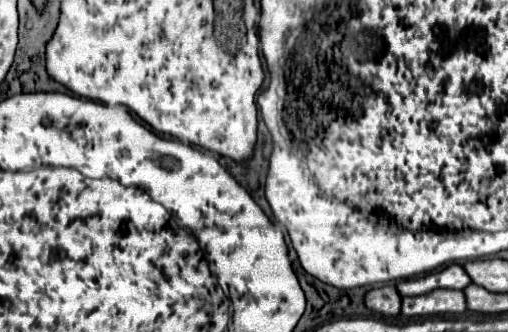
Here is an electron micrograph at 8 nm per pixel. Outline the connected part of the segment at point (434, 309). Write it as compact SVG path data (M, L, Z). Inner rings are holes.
M433 290L421 296L407 296L401 304L403 316L435 316L465 312L465 294L461 290Z

